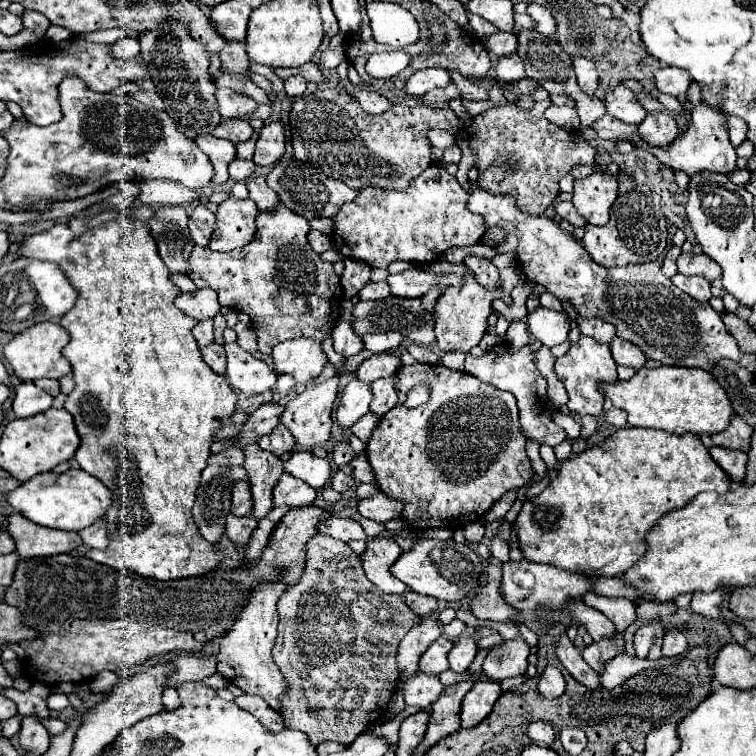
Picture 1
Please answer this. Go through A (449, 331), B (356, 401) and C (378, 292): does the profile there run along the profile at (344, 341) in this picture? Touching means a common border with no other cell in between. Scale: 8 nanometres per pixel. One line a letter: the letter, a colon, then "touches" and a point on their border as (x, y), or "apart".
A: apart
B: apart
C: apart

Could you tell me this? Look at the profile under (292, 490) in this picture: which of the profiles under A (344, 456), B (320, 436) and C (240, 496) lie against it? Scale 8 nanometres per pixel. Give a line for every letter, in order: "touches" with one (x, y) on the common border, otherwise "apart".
A: apart
B: apart
C: apart

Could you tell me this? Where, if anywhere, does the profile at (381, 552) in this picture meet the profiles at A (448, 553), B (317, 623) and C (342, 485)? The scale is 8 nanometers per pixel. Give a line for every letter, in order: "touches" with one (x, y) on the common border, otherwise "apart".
A: touches (394, 575)
B: touches (373, 582)
C: apart

